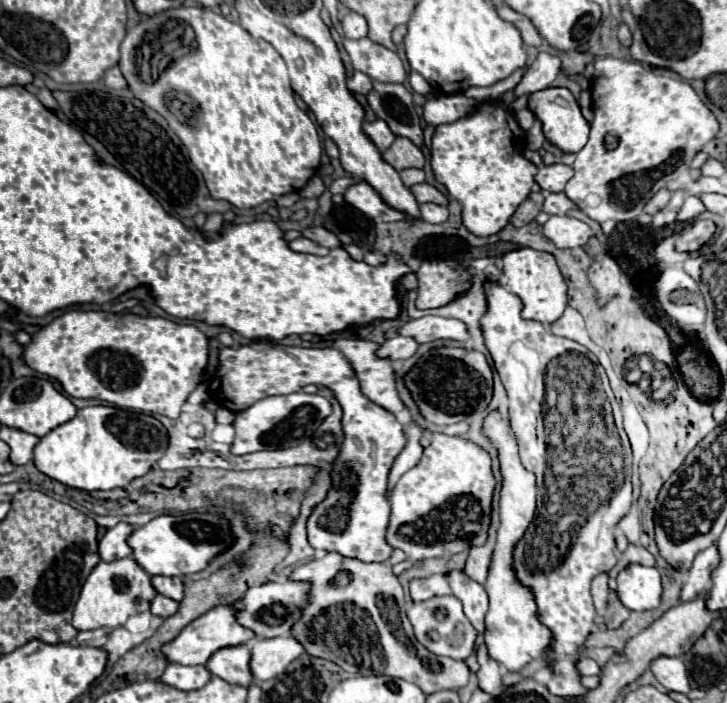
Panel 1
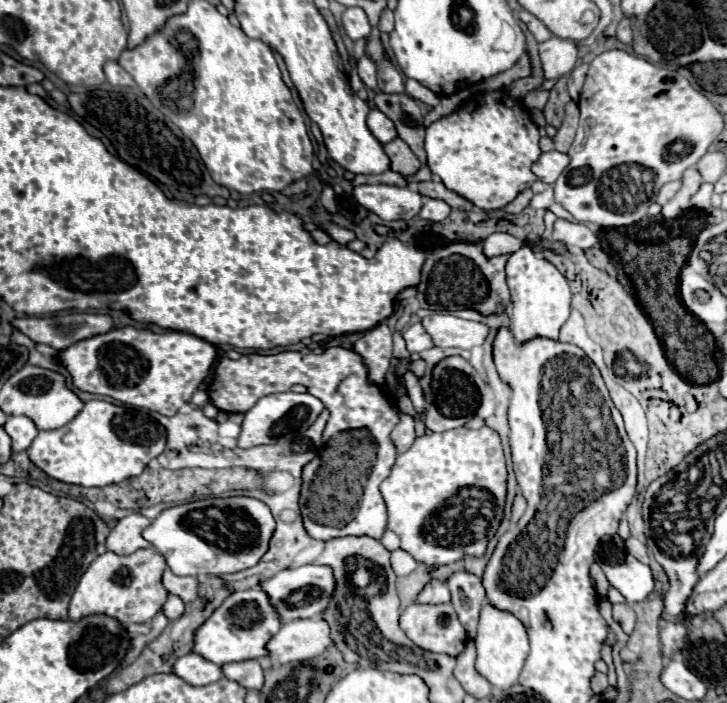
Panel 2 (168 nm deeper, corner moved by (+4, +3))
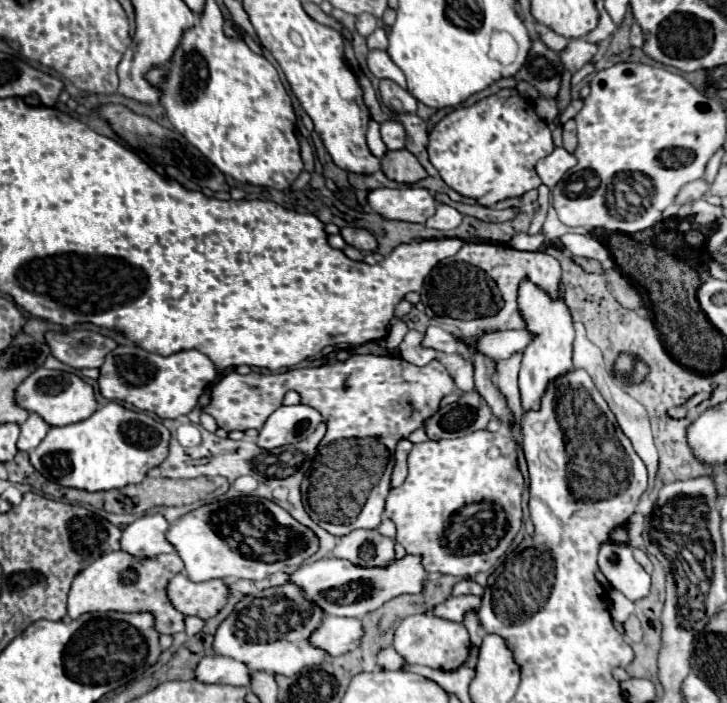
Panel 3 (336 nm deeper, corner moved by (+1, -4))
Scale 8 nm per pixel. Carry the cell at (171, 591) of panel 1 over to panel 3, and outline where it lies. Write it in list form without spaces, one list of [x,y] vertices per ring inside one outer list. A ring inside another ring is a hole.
[[[177,573],[167,583],[167,597],[183,615],[211,619],[225,607],[229,599],[229,587],[221,579],[193,583],[185,573]]]

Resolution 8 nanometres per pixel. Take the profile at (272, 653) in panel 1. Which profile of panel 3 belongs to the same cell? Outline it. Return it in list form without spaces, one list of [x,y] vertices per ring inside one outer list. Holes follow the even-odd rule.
[[[323,611],[321,627],[311,635],[311,643],[329,655],[343,655],[359,647],[363,625],[358,617],[331,617]]]

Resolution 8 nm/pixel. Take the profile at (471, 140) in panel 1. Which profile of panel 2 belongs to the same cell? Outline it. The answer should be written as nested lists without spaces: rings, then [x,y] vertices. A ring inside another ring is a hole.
[[[504,90],[478,94],[476,98],[468,100],[460,110],[454,110],[452,114],[436,120],[426,128],[426,156],[428,156],[428,168],[432,174],[436,174],[444,186],[458,196],[470,200],[480,210],[500,210],[506,204],[510,204],[522,190],[530,188],[532,182],[536,182],[536,176],[532,174],[530,166],[538,160],[542,154],[538,148],[538,128],[530,120],[528,110],[520,102],[508,96]]]

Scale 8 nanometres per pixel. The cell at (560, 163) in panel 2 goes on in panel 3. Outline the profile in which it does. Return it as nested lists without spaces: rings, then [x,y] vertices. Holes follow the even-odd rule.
[[[557,147],[551,155],[543,157],[537,163],[537,175],[541,177],[541,181],[551,189],[557,185],[557,181],[565,175],[567,169],[571,169],[577,163],[577,159],[567,153],[563,147]]]

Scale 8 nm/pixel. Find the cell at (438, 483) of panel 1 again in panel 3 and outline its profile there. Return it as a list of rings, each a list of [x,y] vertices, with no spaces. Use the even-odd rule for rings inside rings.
[[[475,431],[459,439],[425,441],[413,445],[409,453],[409,475],[401,487],[391,489],[385,515],[397,527],[395,539],[407,553],[421,555],[427,571],[473,577],[479,571],[491,569],[519,533],[523,521],[523,487],[525,483],[517,463],[517,443],[503,431]]]

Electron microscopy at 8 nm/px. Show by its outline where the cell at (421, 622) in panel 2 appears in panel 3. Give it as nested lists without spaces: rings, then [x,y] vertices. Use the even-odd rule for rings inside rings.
[[[423,613],[423,615],[411,615],[401,621],[401,625],[395,629],[393,649],[407,663],[425,665],[431,669],[453,671],[465,663],[469,649],[471,649],[471,641],[469,641],[469,633],[463,623],[453,623],[447,619],[439,619],[433,613]]]

